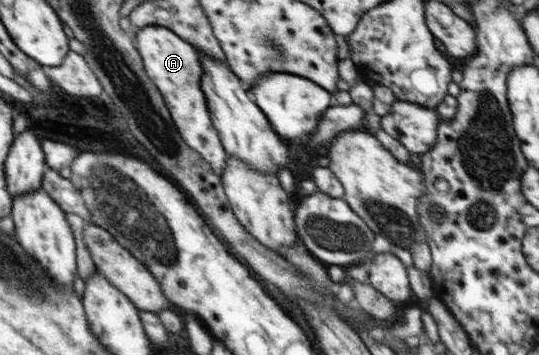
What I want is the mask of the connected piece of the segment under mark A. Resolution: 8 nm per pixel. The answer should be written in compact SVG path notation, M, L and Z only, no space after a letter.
M160 25L142 27L137 32L134 42L144 70L162 93L181 137L220 177L226 166L228 154L222 146L218 131L212 124L207 100L200 86L203 70L198 51L173 30Z

